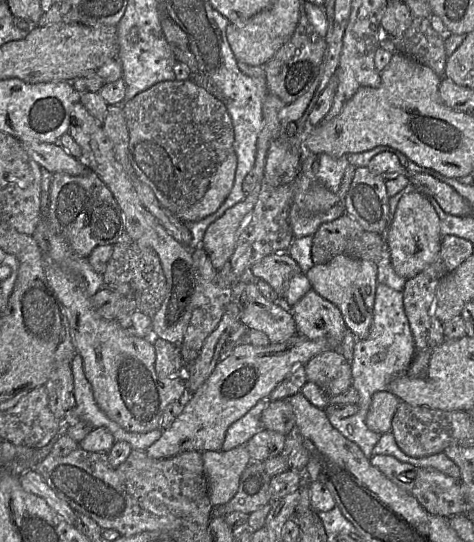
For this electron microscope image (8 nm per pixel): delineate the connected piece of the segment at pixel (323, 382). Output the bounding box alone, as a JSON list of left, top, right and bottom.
[305,350,352,396]

